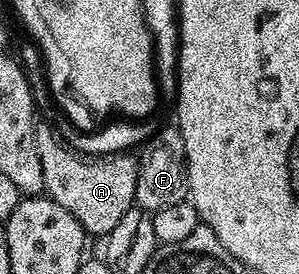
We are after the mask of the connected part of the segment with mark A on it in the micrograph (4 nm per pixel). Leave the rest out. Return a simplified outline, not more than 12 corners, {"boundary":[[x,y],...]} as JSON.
{"boundary":[[36,126],[44,193],[85,234],[134,208],[138,164]]}

